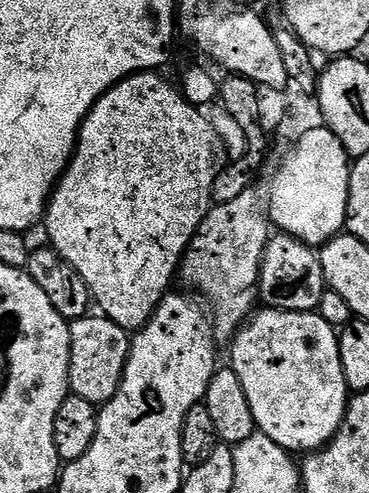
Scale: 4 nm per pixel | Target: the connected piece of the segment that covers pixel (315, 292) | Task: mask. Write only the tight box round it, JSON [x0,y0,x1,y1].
[258,234,325,312]

